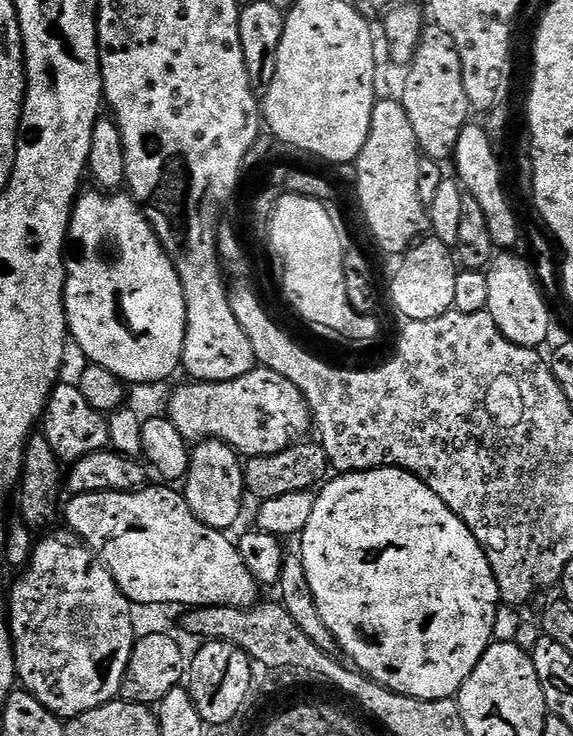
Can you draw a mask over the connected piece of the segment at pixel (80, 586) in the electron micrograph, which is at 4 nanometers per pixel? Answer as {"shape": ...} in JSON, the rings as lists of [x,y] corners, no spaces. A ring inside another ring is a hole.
{"shape":[[[63,531],[45,535],[41,539],[44,541],[33,547],[27,567],[19,573],[20,581],[8,596],[6,619],[12,633],[16,678],[23,691],[38,698],[38,702],[55,716],[67,718],[94,710],[94,706],[108,704],[119,697],[138,631],[132,625],[134,605],[124,597],[107,566],[96,559],[83,540],[71,531]]]}

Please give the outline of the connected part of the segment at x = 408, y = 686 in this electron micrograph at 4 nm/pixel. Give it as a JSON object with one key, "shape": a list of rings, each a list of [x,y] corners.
{"shape":[[[375,468],[369,472],[333,475],[316,492],[310,522],[306,522],[303,532],[298,537],[298,543],[300,543],[298,554],[302,558],[302,566],[306,566],[306,579],[310,581],[310,594],[314,594],[318,614],[322,614],[322,622],[326,622],[339,651],[341,653],[344,651],[343,655],[359,671],[382,687],[389,688],[391,692],[419,700],[451,700],[459,693],[466,678],[470,678],[474,666],[478,666],[482,654],[486,654],[486,650],[494,642],[495,614],[502,601],[498,582],[494,578],[494,570],[478,538],[470,534],[466,522],[462,522],[462,518],[458,518],[458,514],[454,514],[454,510],[450,510],[450,506],[446,506],[446,502],[442,502],[442,498],[438,498],[434,490],[430,490],[430,486],[423,484],[414,473],[405,472],[402,468]]]}

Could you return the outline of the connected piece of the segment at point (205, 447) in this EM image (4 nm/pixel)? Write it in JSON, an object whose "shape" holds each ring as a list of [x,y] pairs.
{"shape":[[[221,440],[199,441],[188,458],[188,475],[182,481],[182,495],[192,513],[206,526],[221,530],[234,527],[240,520],[246,497],[240,453]]]}

